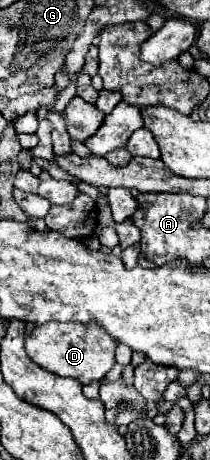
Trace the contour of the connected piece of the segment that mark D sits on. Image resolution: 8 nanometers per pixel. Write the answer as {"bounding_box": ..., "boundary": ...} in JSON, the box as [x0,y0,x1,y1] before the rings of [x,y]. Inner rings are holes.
{"bounding_box":[26,323,116,385],"boundary":[[[44,323],[44,327],[34,327],[26,335],[26,351],[40,367],[60,377],[74,377],[82,385],[106,377],[116,365],[114,349],[114,339],[108,339],[100,327],[80,327],[80,323]]]}

